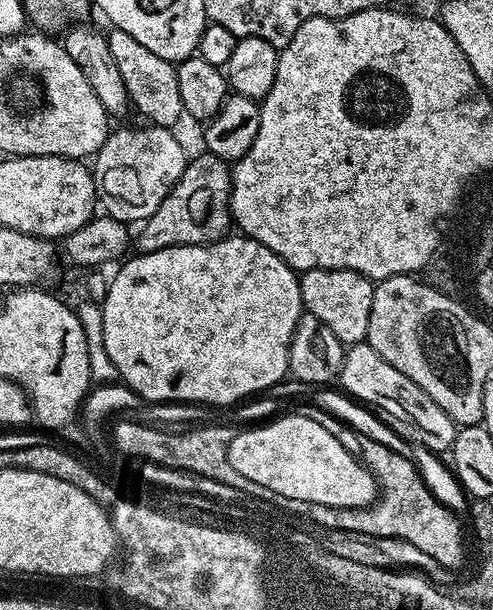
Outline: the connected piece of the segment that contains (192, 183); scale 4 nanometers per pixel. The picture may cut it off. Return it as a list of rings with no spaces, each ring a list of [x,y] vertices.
[[[202,154],[190,161],[181,178],[156,212],[144,220],[137,232],[140,253],[156,252],[177,245],[210,244],[230,231],[232,165],[219,156]]]

